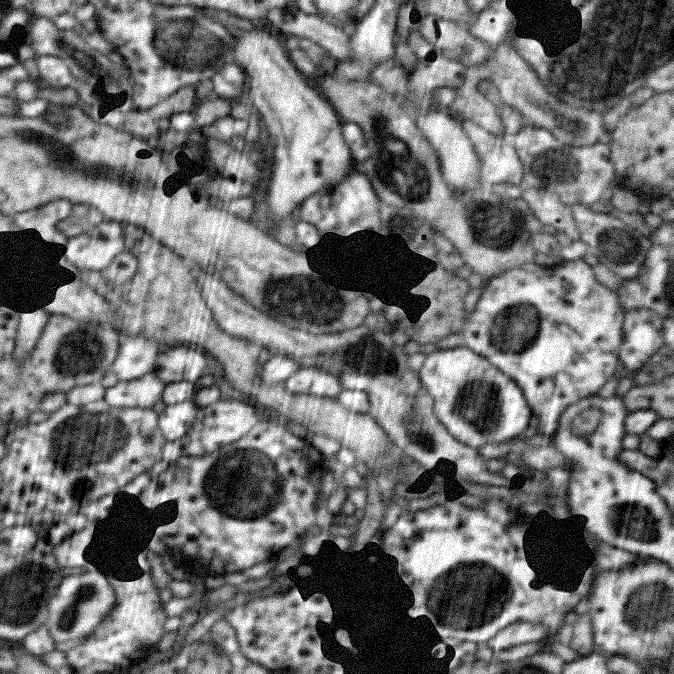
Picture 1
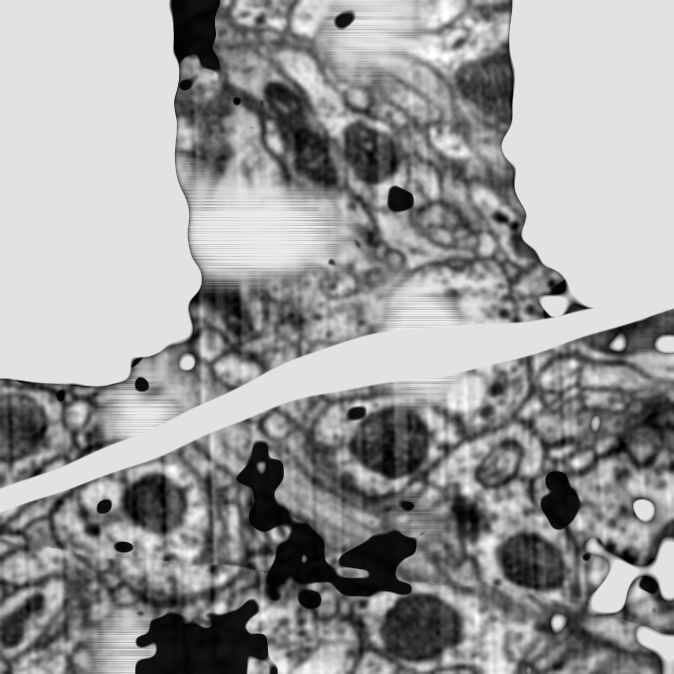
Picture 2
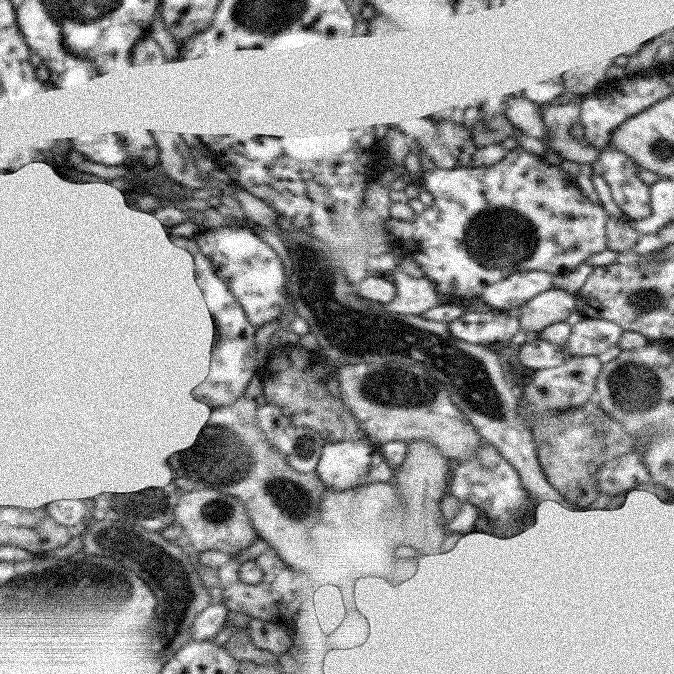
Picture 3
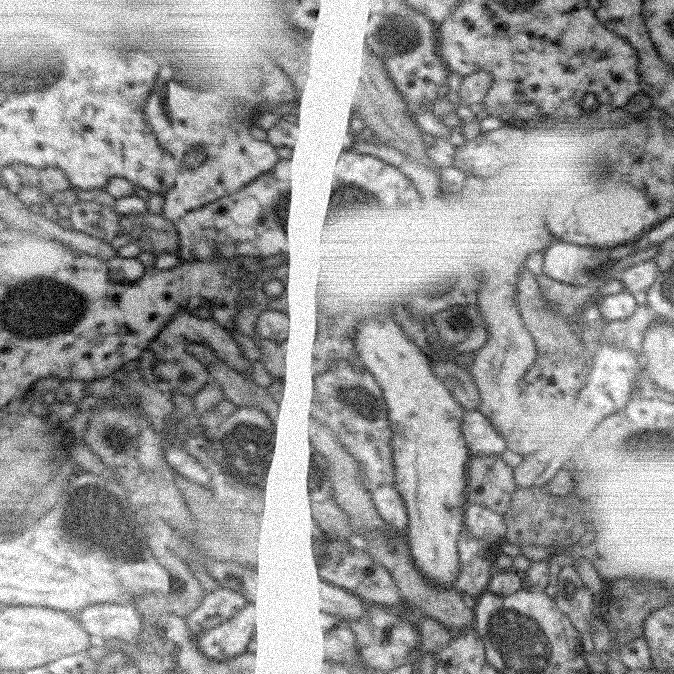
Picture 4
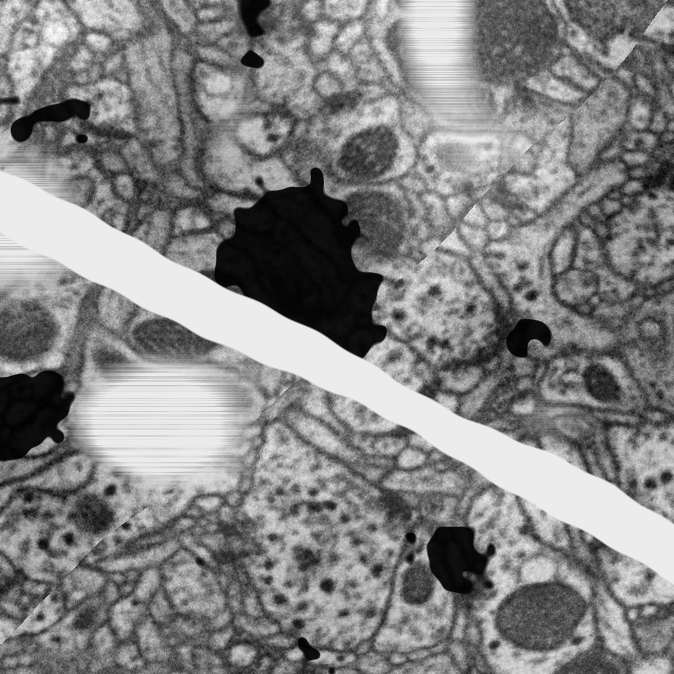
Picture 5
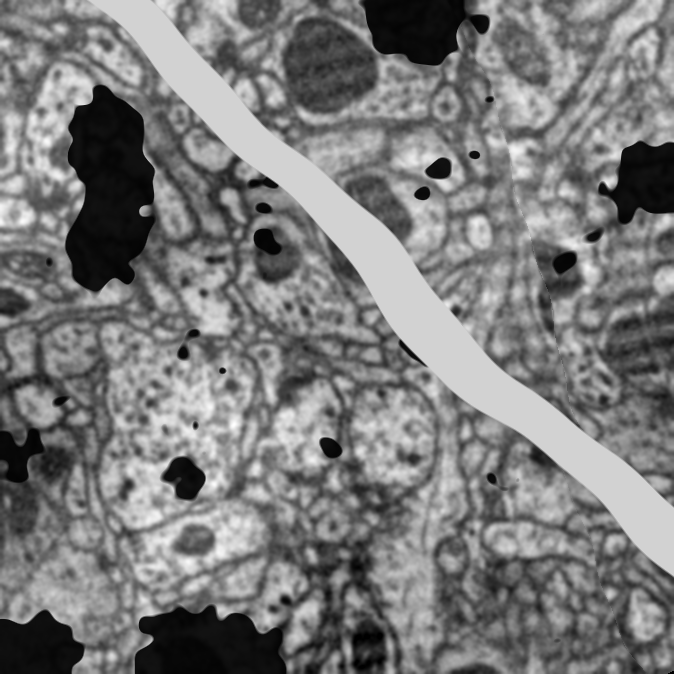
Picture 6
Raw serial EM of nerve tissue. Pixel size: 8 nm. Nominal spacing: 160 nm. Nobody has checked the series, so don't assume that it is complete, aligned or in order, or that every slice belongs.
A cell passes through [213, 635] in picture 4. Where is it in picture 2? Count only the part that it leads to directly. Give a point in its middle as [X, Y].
[311, 12]

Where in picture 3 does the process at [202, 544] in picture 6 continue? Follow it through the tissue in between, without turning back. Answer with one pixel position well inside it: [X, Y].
[188, 0]

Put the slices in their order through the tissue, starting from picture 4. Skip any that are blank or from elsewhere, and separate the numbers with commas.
4, 2, 1, 3, 5, 6

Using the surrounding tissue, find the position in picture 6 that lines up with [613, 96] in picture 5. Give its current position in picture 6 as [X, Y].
[663, 459]

